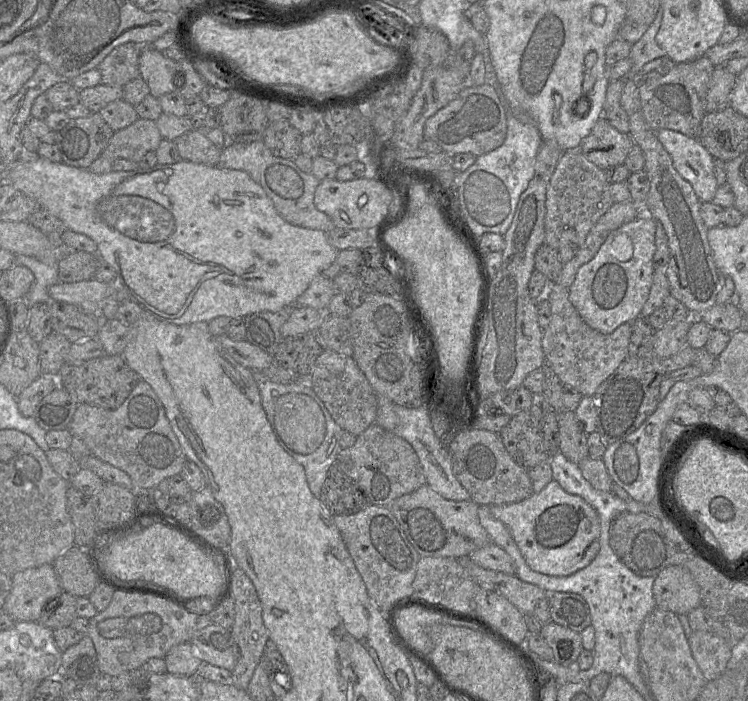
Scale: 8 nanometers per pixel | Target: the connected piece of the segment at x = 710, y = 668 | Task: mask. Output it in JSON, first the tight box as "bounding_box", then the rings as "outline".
{"bounding_box":[688,631,732,681],"outline":[[[692,631],[688,638],[692,655],[707,681],[719,677],[731,658],[732,643],[707,631]]]}

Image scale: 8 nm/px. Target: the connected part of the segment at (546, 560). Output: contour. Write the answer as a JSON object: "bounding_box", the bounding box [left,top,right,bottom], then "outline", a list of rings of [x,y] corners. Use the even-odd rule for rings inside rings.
{"bounding_box":[490,479,600,576],"outline":[[[553,479],[540,492],[517,503],[490,505],[490,511],[505,524],[526,563],[536,572],[552,576],[571,575],[588,566],[599,552],[600,520],[596,510],[580,496],[567,493]]]}

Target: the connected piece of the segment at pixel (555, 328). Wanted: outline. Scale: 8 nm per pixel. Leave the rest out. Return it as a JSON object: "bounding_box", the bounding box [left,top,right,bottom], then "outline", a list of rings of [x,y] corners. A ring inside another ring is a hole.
{"bounding_box":[542,283,631,396],"outline":[[[549,283],[544,296],[551,308],[551,321],[543,330],[542,349],[549,365],[563,384],[574,387],[583,396],[593,396],[597,388],[628,357],[631,322],[625,322],[610,334],[589,327],[569,300],[568,288]]]}

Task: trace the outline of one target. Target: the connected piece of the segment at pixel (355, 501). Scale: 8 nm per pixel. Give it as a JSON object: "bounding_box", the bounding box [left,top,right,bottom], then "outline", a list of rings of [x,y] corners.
{"bounding_box":[319,464,373,515],"outline":[[[334,464],[327,472],[319,499],[332,515],[352,515],[373,505],[360,487]]]}

